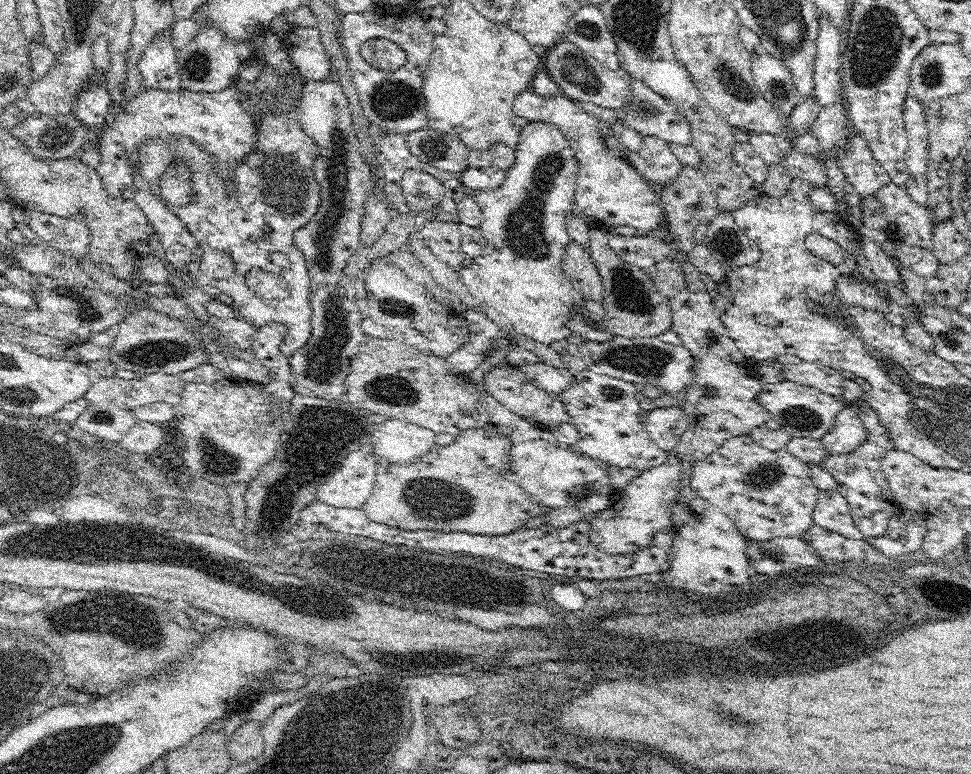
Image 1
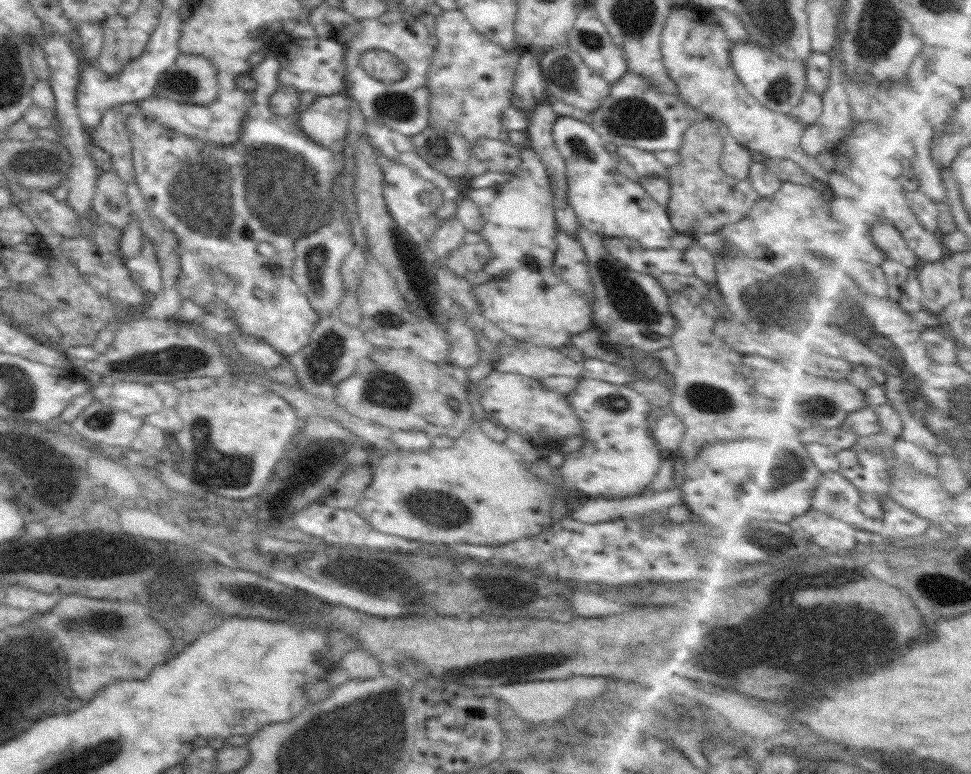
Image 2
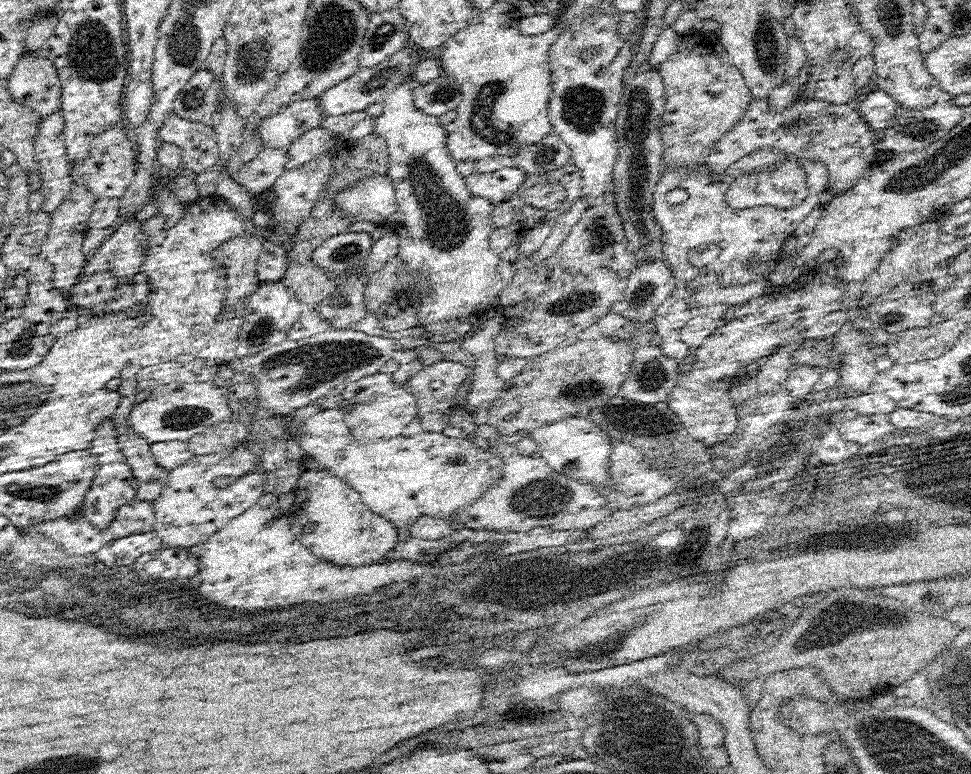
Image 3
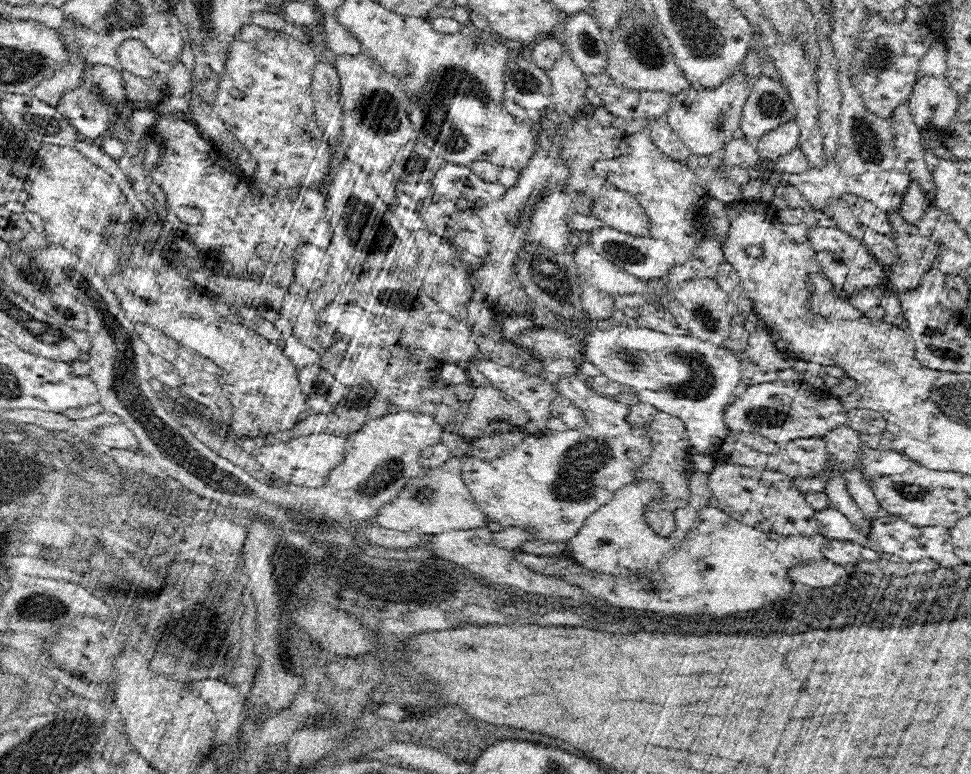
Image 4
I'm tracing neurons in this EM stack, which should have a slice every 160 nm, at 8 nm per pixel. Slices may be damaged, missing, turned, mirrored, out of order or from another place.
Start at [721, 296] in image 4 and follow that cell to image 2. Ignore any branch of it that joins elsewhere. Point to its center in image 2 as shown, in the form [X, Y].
[712, 398]

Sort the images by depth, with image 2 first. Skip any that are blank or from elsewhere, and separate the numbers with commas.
2, 1, 3, 4

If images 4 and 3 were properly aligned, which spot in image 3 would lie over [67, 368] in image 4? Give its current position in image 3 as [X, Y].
[903, 368]

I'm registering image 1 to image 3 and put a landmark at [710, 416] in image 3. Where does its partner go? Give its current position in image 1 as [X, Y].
[260, 416]

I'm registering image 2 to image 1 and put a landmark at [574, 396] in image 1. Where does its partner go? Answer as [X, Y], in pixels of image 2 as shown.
[570, 404]

